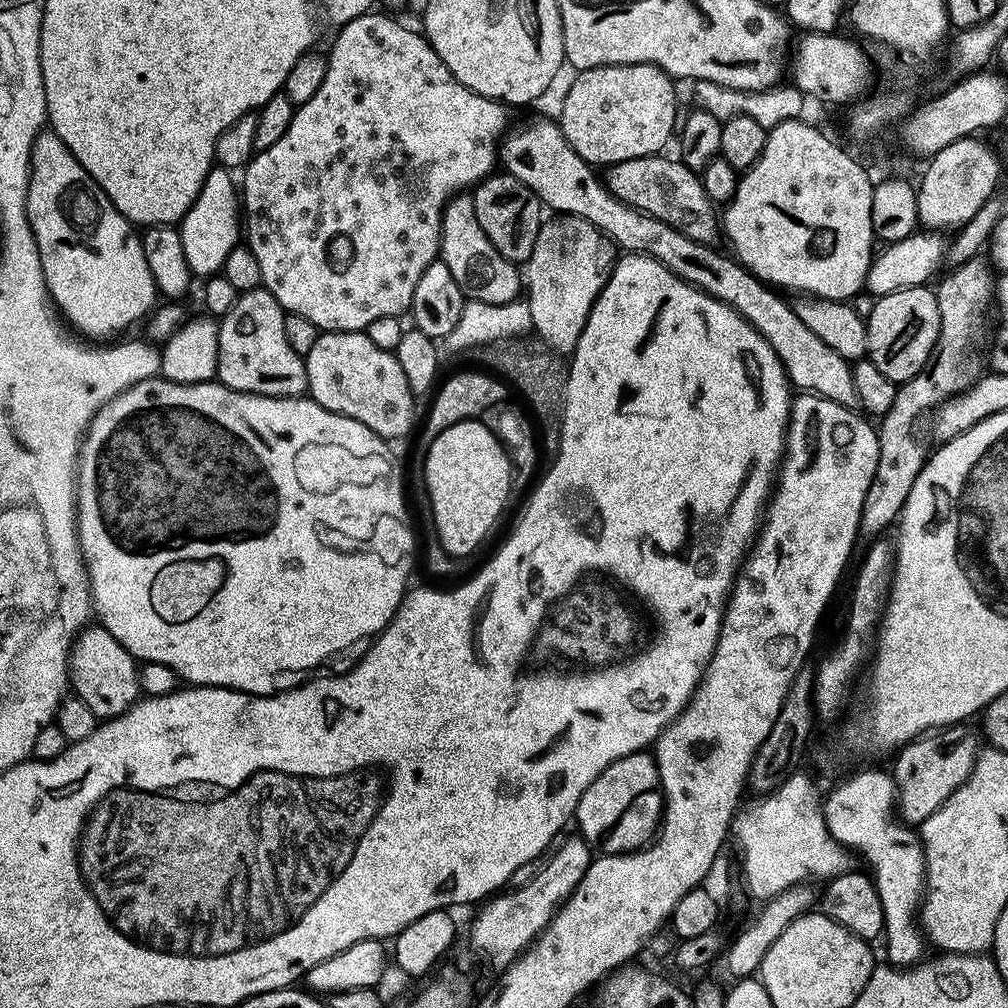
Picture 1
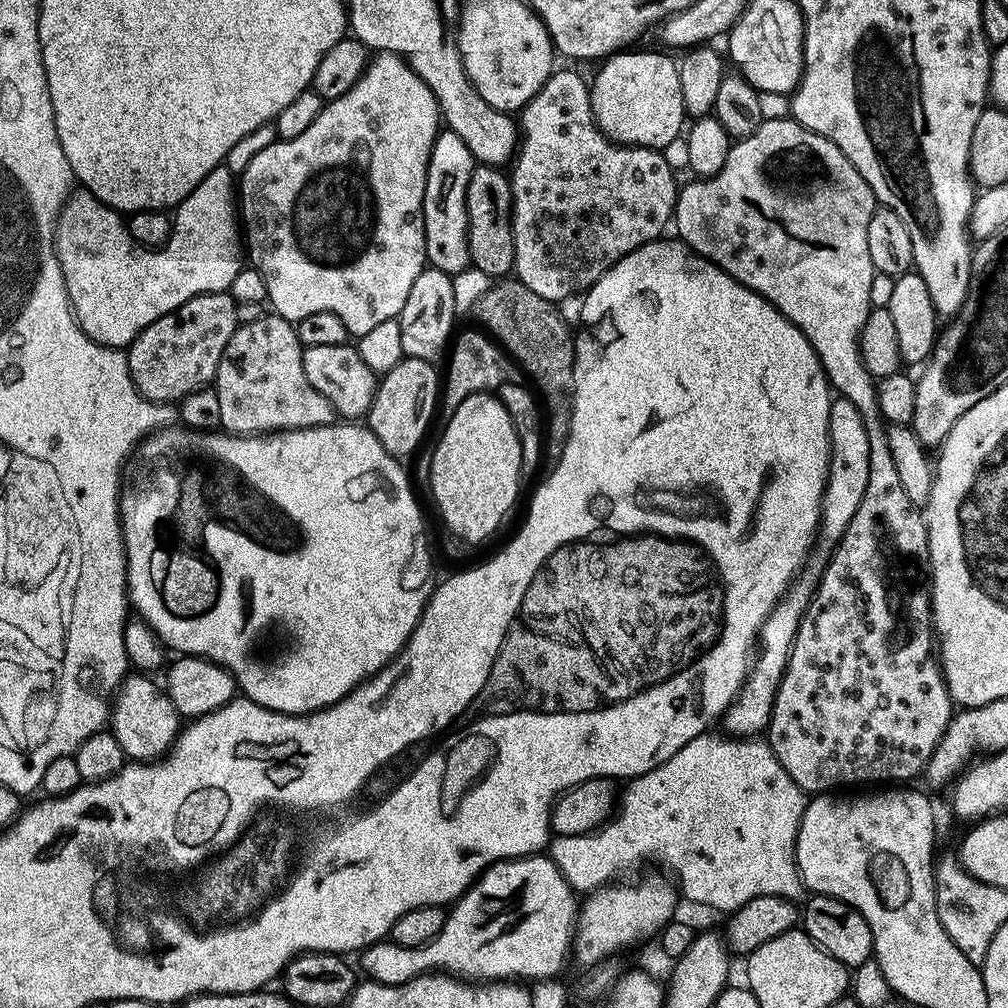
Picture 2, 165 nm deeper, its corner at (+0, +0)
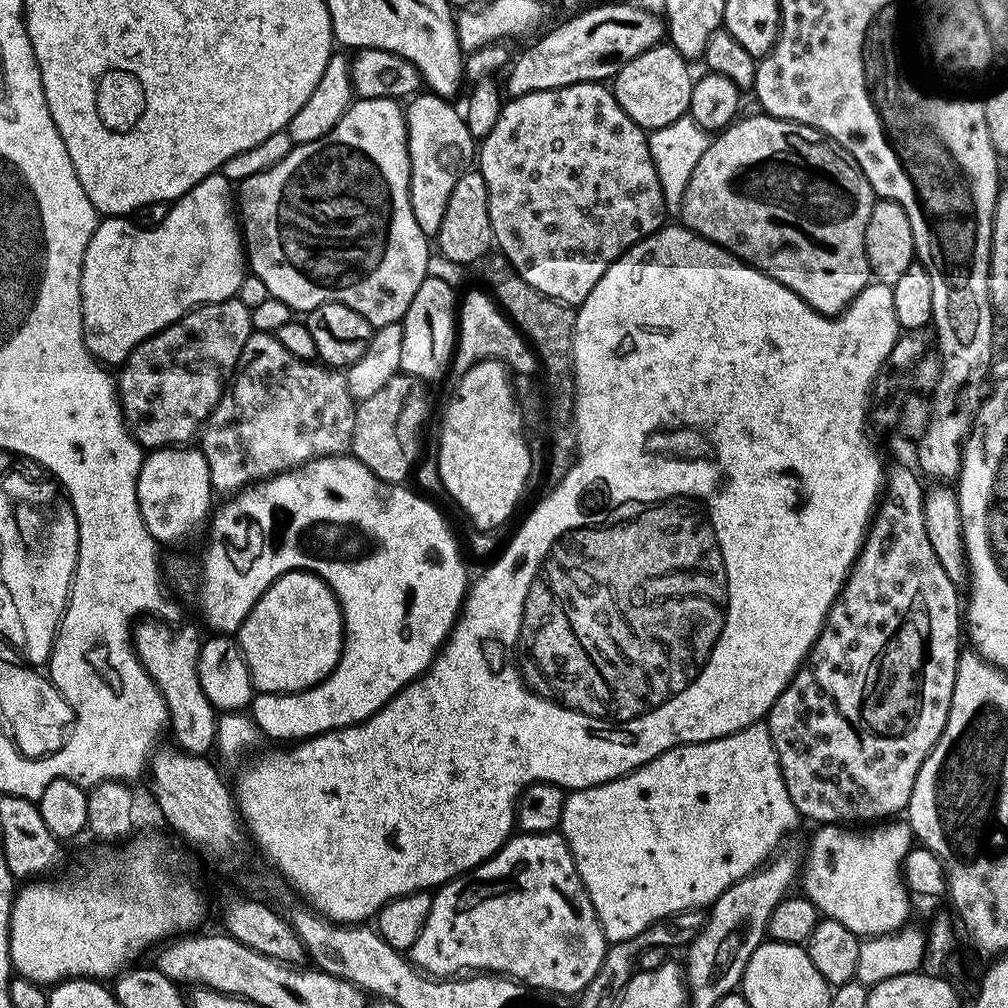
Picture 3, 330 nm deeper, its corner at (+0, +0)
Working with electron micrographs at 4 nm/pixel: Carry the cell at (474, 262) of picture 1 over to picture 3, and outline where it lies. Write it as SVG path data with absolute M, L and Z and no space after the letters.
M417 94L411 97L404 108L404 121L410 156L410 206L424 235L432 238L442 226L454 182L473 167L478 144L466 126L461 109L456 109L443 96Z

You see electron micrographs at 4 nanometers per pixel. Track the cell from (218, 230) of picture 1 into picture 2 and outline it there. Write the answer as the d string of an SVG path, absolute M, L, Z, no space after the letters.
M224 166L206 174L203 182L175 209L171 233L166 243L155 250L137 244L128 233L128 225L121 213L103 204L87 190L73 191L56 220L56 257L76 322L91 340L108 348L127 349L133 338L150 326L150 322L162 318L162 314L170 314L182 306L182 302L198 294L229 291L242 267L240 256L242 260L238 192L234 187L233 173Z

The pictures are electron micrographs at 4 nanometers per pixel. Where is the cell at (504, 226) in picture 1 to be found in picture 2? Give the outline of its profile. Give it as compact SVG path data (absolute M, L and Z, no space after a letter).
M477 163L466 186L468 258L471 267L493 278L504 278L515 269L512 233L512 181L499 167Z

